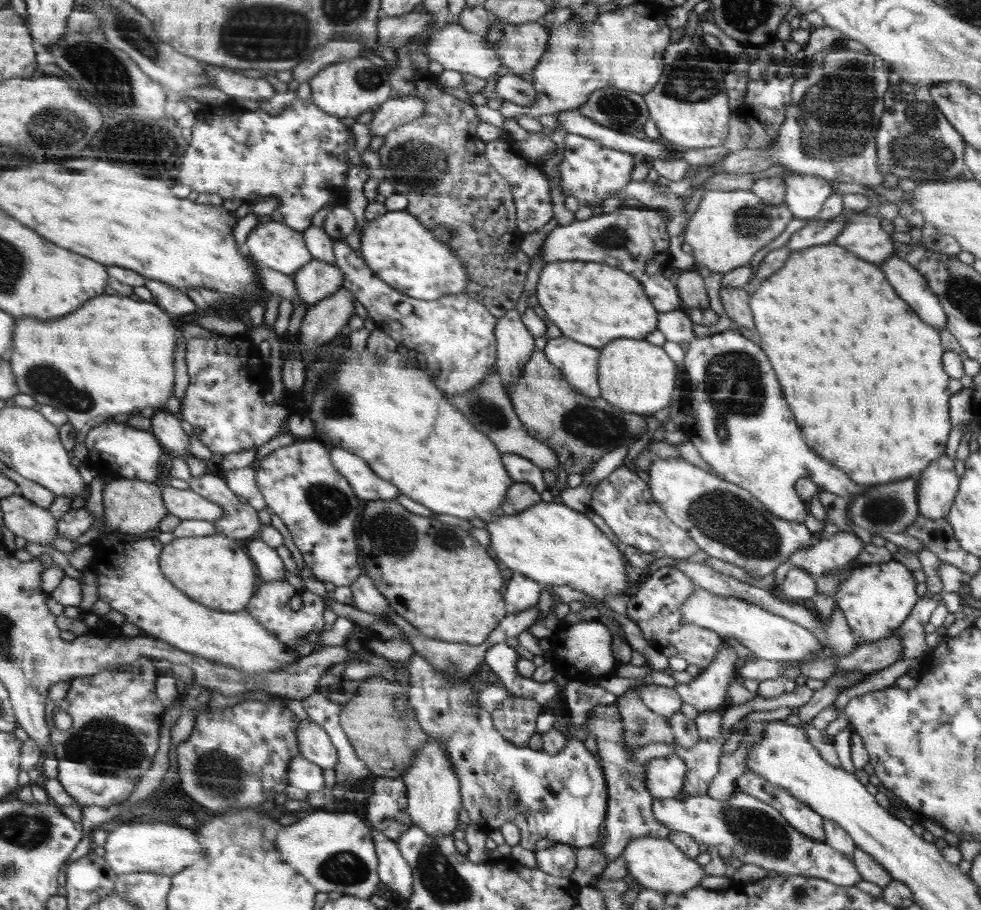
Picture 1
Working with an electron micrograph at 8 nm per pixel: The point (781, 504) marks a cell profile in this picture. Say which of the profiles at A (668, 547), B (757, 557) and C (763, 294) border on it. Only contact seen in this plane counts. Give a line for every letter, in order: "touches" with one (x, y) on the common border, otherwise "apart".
A: apart
B: touches (755, 497)
C: touches (833, 464)

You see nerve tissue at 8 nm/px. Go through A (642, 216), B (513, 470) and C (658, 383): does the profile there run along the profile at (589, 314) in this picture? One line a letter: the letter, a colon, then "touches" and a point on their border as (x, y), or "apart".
A: touches (611, 267)
B: apart
C: touches (623, 338)

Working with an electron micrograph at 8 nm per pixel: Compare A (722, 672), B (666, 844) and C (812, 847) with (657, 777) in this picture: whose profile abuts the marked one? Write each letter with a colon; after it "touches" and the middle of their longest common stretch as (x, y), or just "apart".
A: apart
B: apart
C: touches (665, 797)

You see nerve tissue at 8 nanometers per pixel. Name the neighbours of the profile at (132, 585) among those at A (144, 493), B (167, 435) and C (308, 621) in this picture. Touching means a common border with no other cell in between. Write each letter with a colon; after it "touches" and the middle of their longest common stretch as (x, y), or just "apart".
A: touches (107, 527)
B: apart
C: touches (267, 629)

